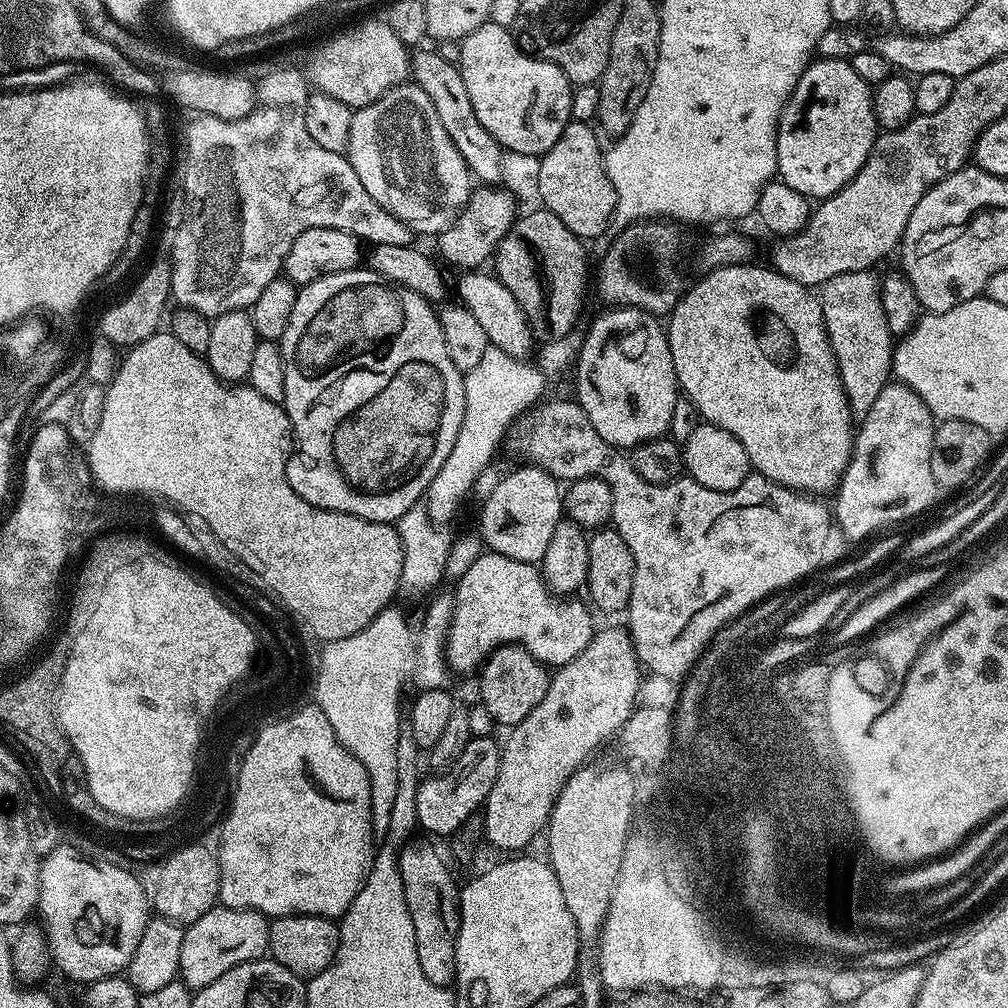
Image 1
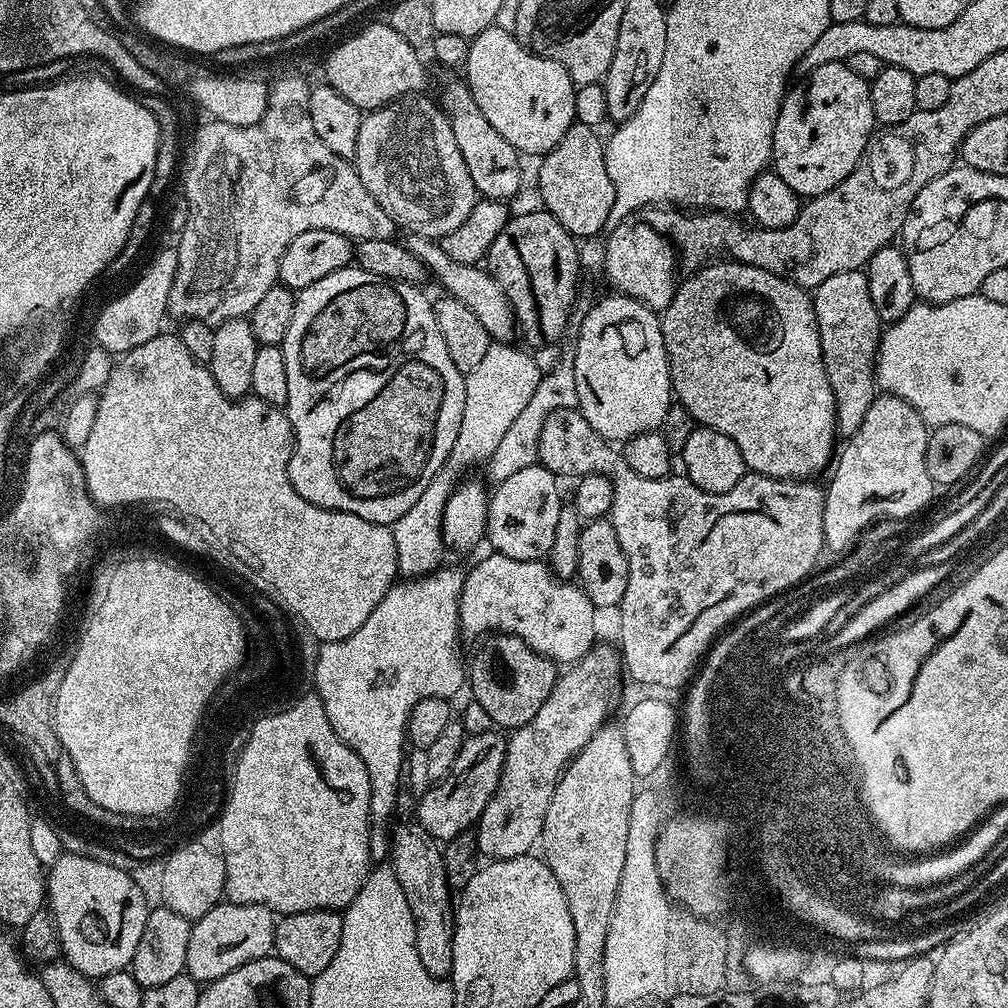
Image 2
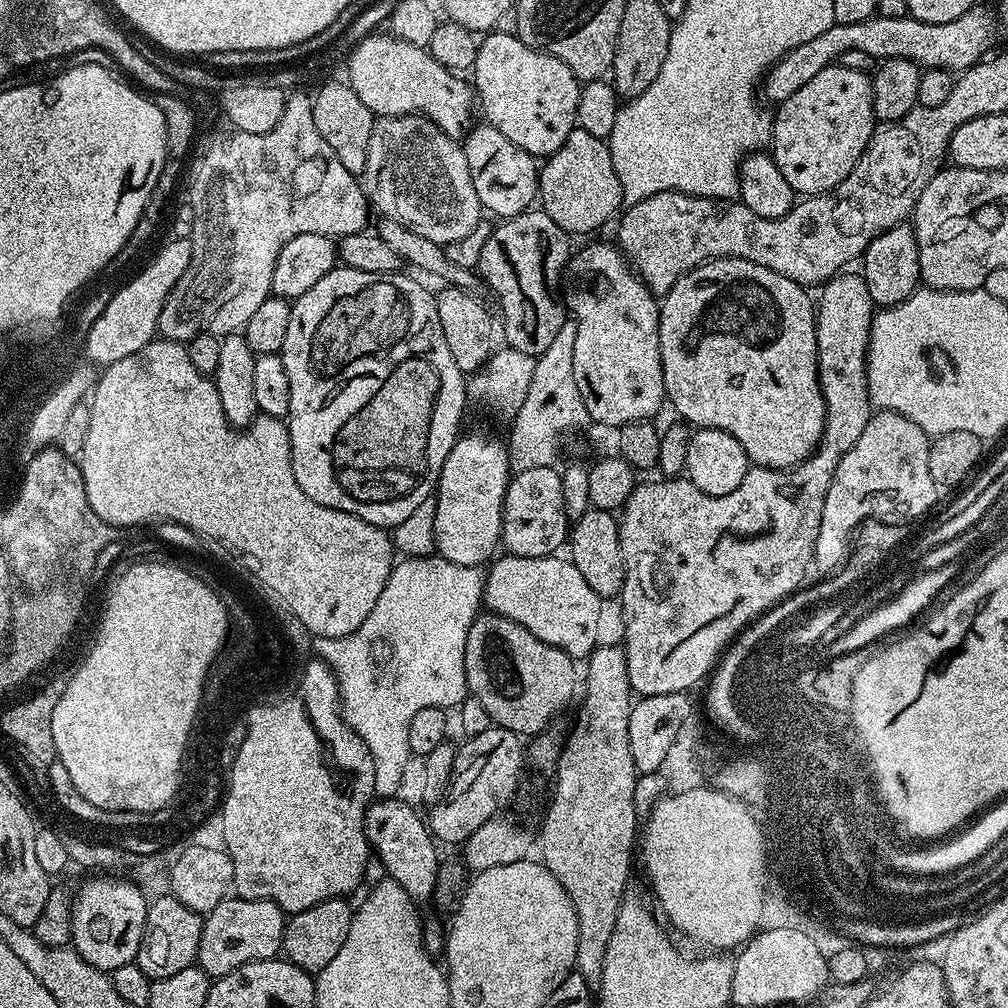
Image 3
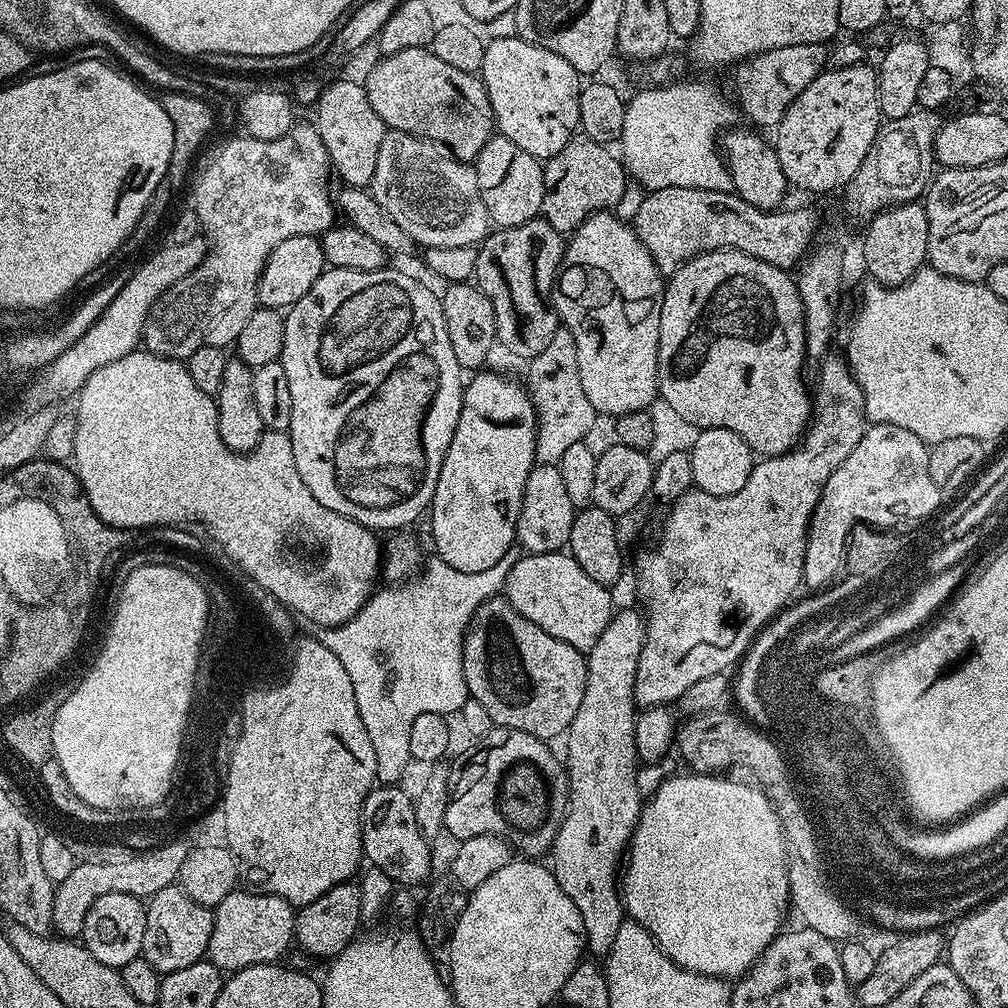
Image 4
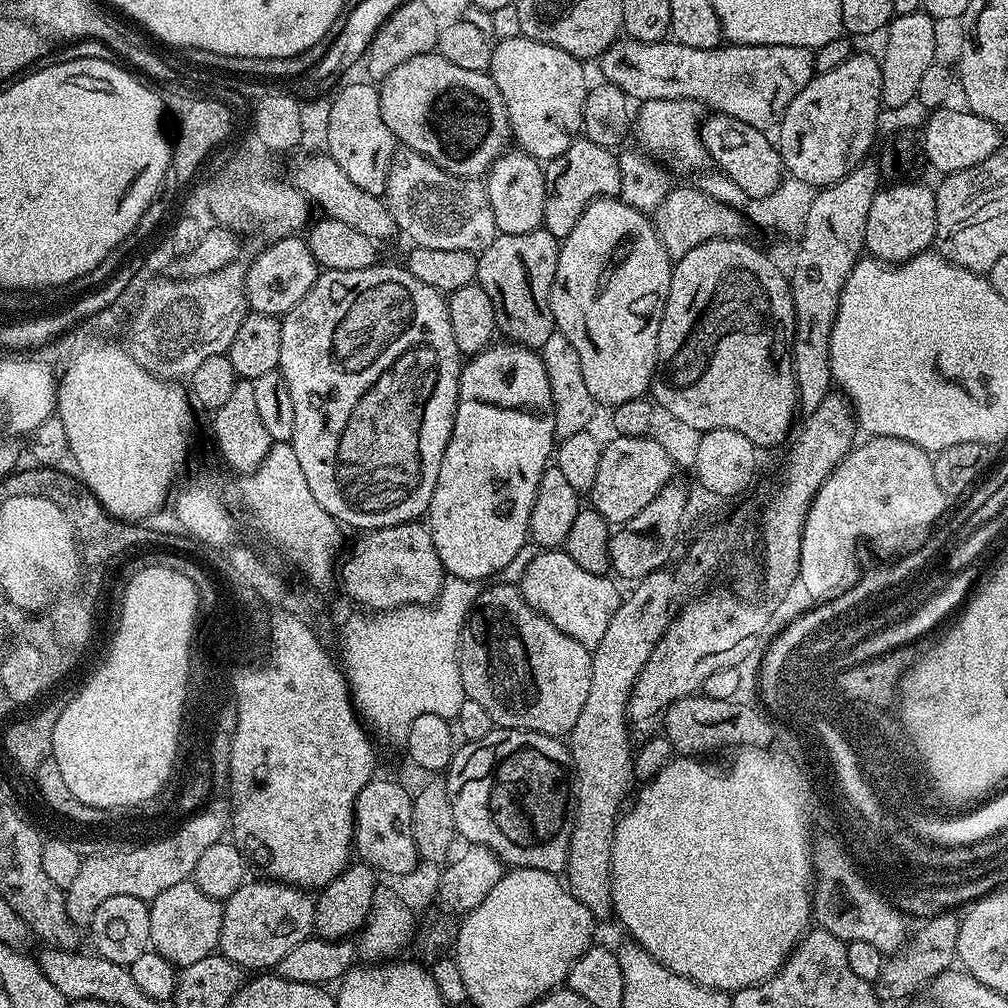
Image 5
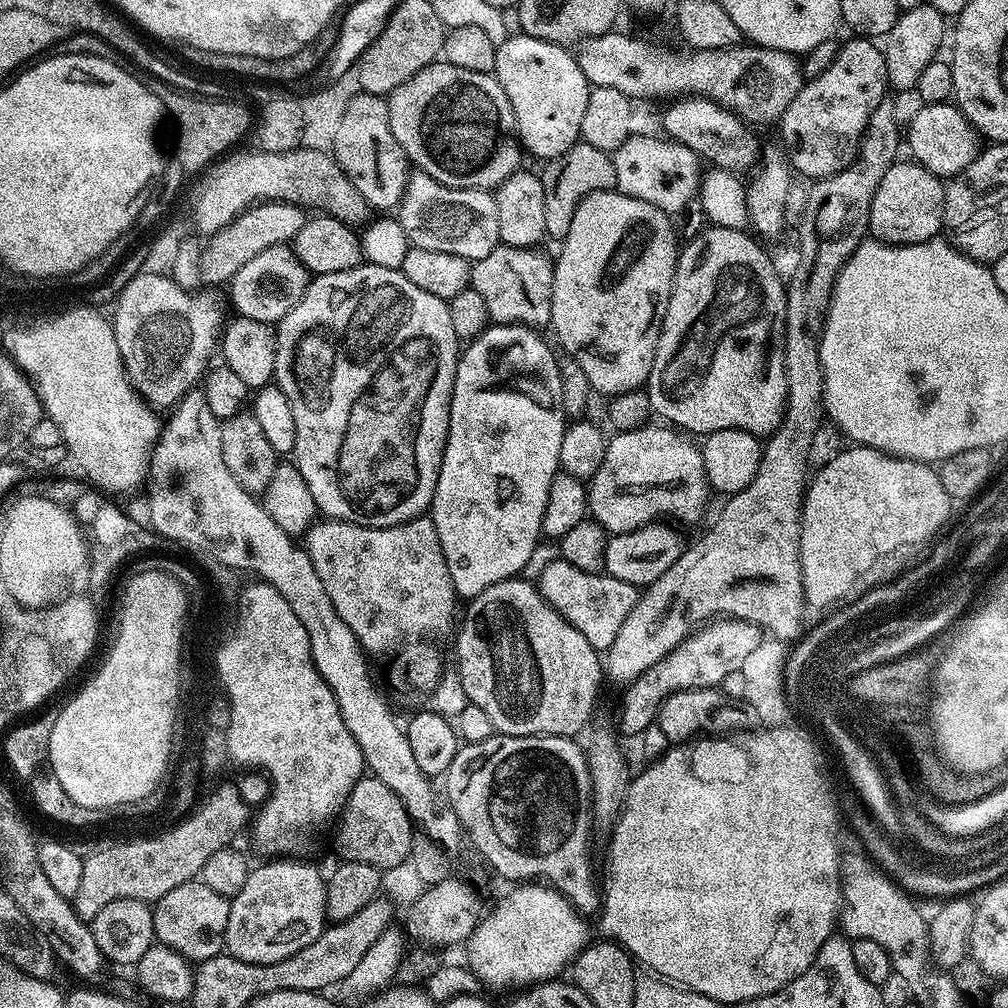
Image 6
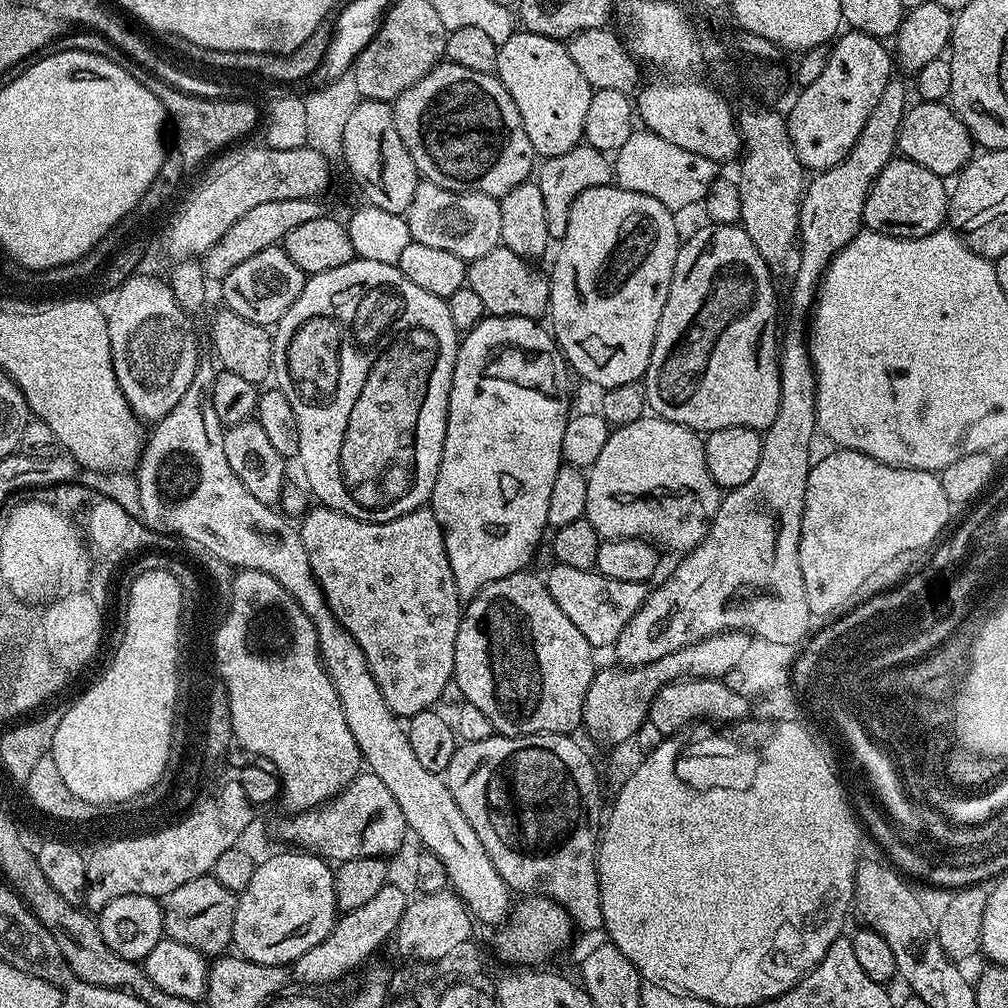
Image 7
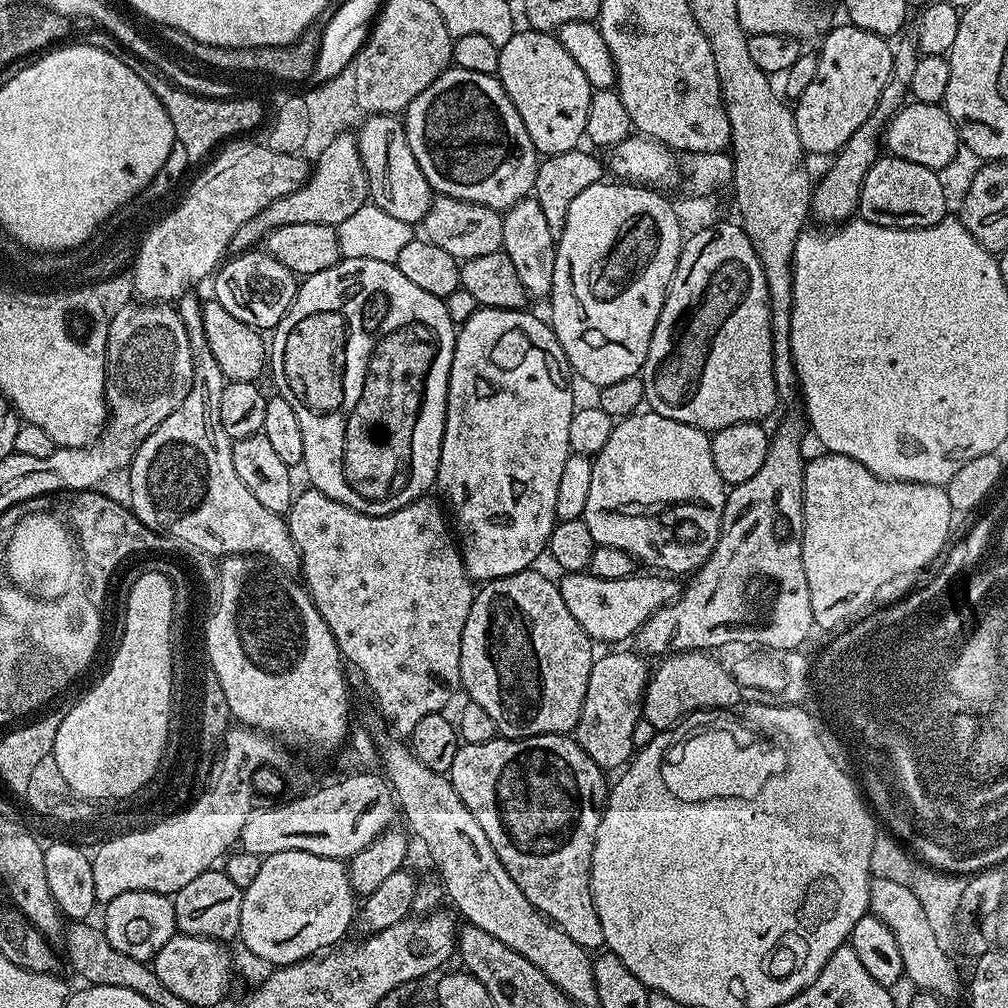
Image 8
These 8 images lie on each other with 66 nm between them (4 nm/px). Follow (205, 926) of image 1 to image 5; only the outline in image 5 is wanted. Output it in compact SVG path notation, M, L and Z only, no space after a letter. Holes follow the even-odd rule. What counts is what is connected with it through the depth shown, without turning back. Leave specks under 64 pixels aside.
M259 878L253 882L245 882L241 888L234 890L229 900L223 901L224 917L222 918L222 934L220 935L219 955L234 962L245 970L272 970L289 950L294 950L298 942L309 939L313 935L316 923L314 914L316 906L313 897L291 882Z

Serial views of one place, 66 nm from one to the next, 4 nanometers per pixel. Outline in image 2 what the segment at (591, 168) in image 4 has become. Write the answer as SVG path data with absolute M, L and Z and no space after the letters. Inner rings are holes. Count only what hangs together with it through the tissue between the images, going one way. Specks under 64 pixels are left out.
M574 122L558 146L544 153L539 161L543 211L549 212L574 238L603 233L609 227L610 210L614 210L614 182L606 174L606 144L600 134L597 129Z

